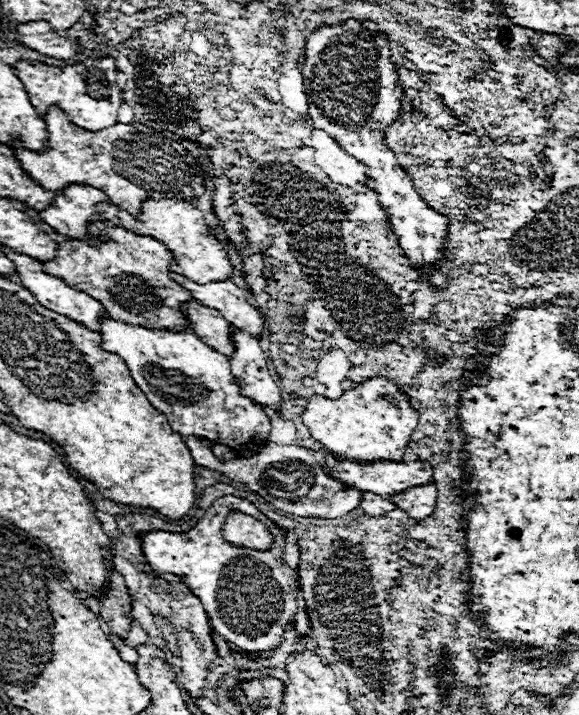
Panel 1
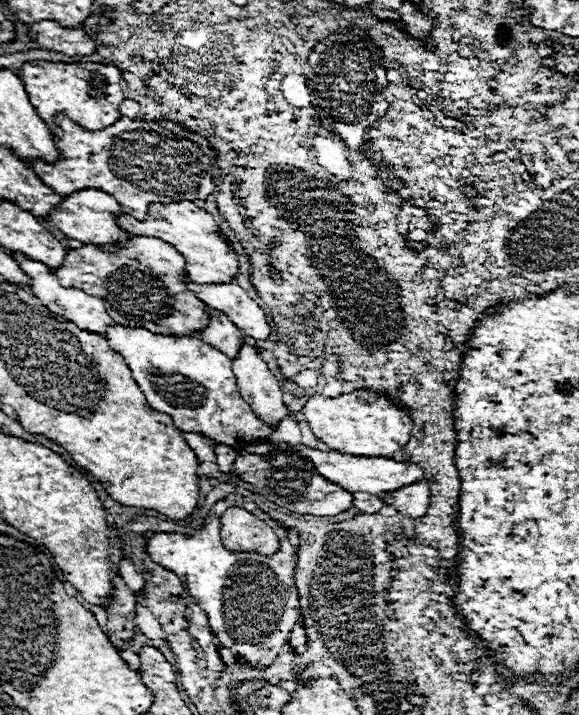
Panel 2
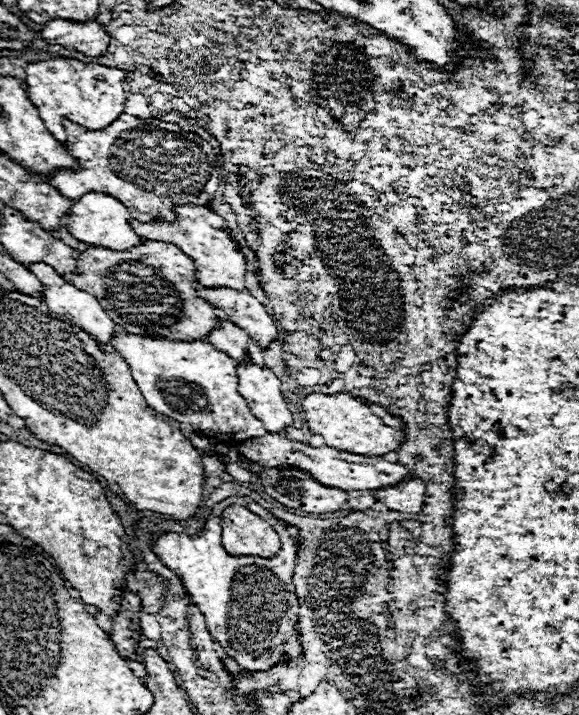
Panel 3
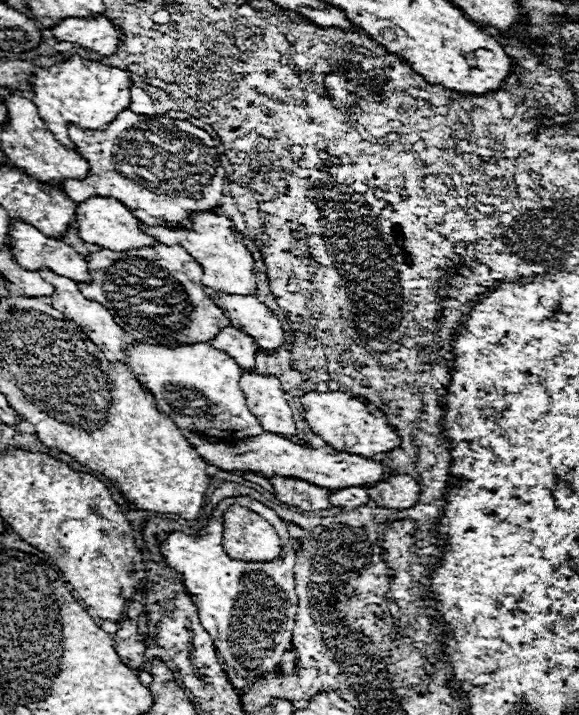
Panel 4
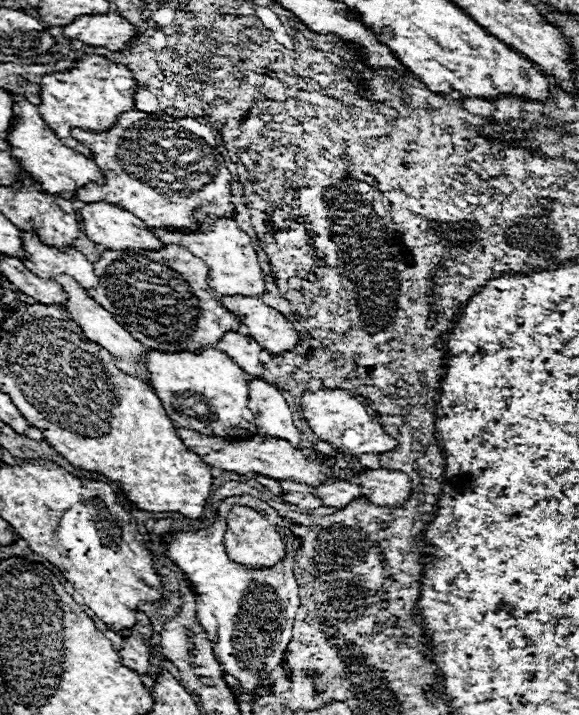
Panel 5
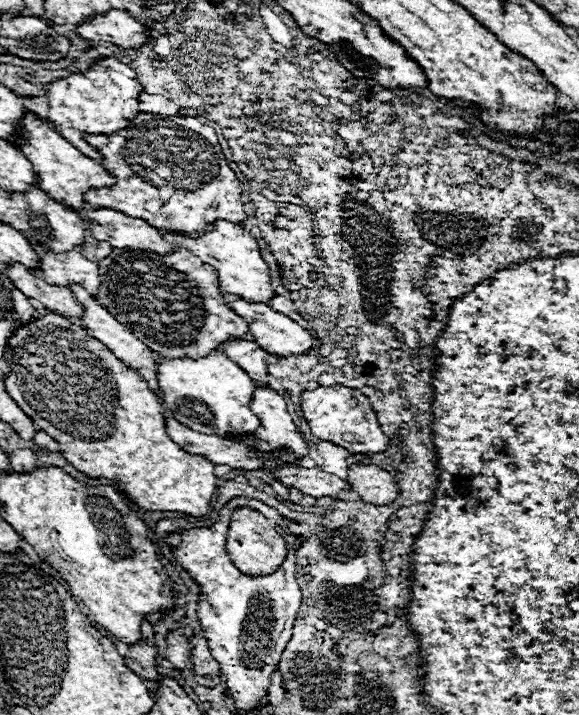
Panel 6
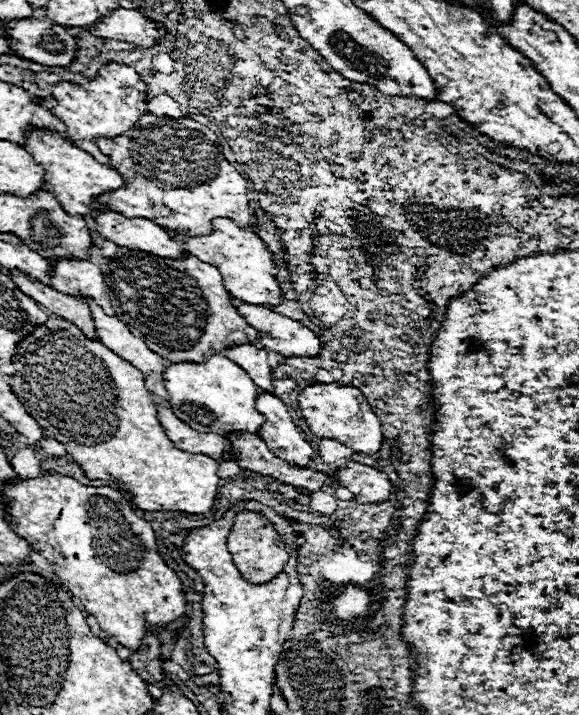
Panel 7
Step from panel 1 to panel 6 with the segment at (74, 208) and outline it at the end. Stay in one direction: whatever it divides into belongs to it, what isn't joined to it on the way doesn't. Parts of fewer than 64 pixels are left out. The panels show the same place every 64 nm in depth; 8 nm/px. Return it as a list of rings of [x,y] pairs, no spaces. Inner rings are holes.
[[[110,208],[88,210],[90,232],[96,240],[110,242],[114,248],[148,248],[152,252],[172,252],[172,242],[166,242],[162,232],[152,228],[142,218],[130,218]]]

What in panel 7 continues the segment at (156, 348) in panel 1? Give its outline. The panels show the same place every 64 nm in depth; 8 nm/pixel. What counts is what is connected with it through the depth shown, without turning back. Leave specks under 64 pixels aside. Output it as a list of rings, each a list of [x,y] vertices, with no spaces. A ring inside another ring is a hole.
[[[214,354],[204,364],[170,364],[164,374],[164,384],[170,392],[168,402],[172,410],[196,432],[212,432],[220,436],[234,432],[260,434],[264,426],[264,414],[256,410],[256,396],[260,394],[260,388],[240,366],[222,354]]]

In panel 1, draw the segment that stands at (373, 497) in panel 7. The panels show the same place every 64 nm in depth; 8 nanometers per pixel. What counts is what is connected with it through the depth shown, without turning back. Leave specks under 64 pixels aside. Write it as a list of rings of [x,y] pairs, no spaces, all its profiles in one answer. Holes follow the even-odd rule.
[[[422,484],[420,488],[408,488],[408,492],[398,492],[390,496],[398,510],[404,510],[410,518],[428,518],[436,504],[436,488],[432,484]]]

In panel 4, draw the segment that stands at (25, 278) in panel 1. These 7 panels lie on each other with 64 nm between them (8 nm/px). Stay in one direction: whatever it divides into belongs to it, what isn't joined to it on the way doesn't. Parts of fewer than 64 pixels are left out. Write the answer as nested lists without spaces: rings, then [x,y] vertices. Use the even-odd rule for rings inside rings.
[[[48,268],[40,270],[40,276],[42,276],[44,280],[48,280],[50,284],[54,284],[54,288],[56,288],[56,294],[52,296],[52,302],[50,302],[50,304],[52,304],[56,310],[60,310],[68,320],[74,320],[74,322],[86,332],[86,336],[88,336],[88,338],[90,338],[90,340],[106,354],[108,360],[112,360],[112,362],[114,362],[114,360],[120,360],[120,362],[126,364],[124,348],[128,348],[128,344],[132,344],[134,338],[128,336],[128,332],[124,332],[124,330],[114,322],[112,314],[110,314],[102,304],[84,298],[84,294],[80,292],[78,284],[76,284],[72,278],[58,276],[58,274],[50,272]]]

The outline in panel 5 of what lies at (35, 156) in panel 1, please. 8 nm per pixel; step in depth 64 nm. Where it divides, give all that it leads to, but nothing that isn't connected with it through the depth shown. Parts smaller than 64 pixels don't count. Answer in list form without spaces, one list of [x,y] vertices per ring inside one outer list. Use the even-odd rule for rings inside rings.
[[[124,112],[114,128],[108,132],[84,132],[74,128],[72,136],[82,142],[94,154],[94,162],[106,176],[106,184],[86,184],[78,190],[78,200],[86,204],[94,202],[110,202],[116,204],[140,220],[146,222],[148,228],[168,228],[168,230],[190,230],[194,232],[208,218],[216,216],[232,216],[236,214],[232,204],[230,180],[232,174],[226,168],[224,156],[220,154],[220,146],[216,142],[214,132],[200,124],[194,118],[172,118],[166,114],[146,114],[146,112]]]

